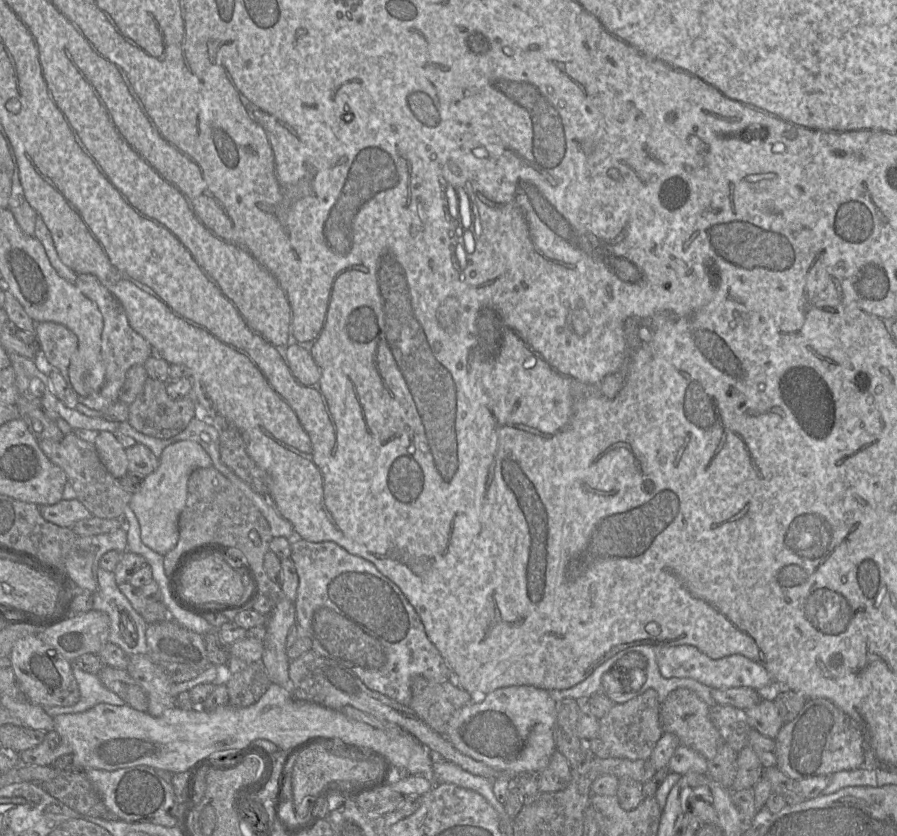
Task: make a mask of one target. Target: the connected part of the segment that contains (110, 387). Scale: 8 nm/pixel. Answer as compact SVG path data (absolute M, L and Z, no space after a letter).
M77 274L74 283L83 295L95 302L103 317L103 329L101 335L101 356L105 366L105 380L98 392L89 396L76 393L79 403L97 411L107 411L119 400L119 392L122 388L126 373L134 365L144 365L145 361L154 354L150 343L138 334L129 324L125 309L120 301L92 275Z

